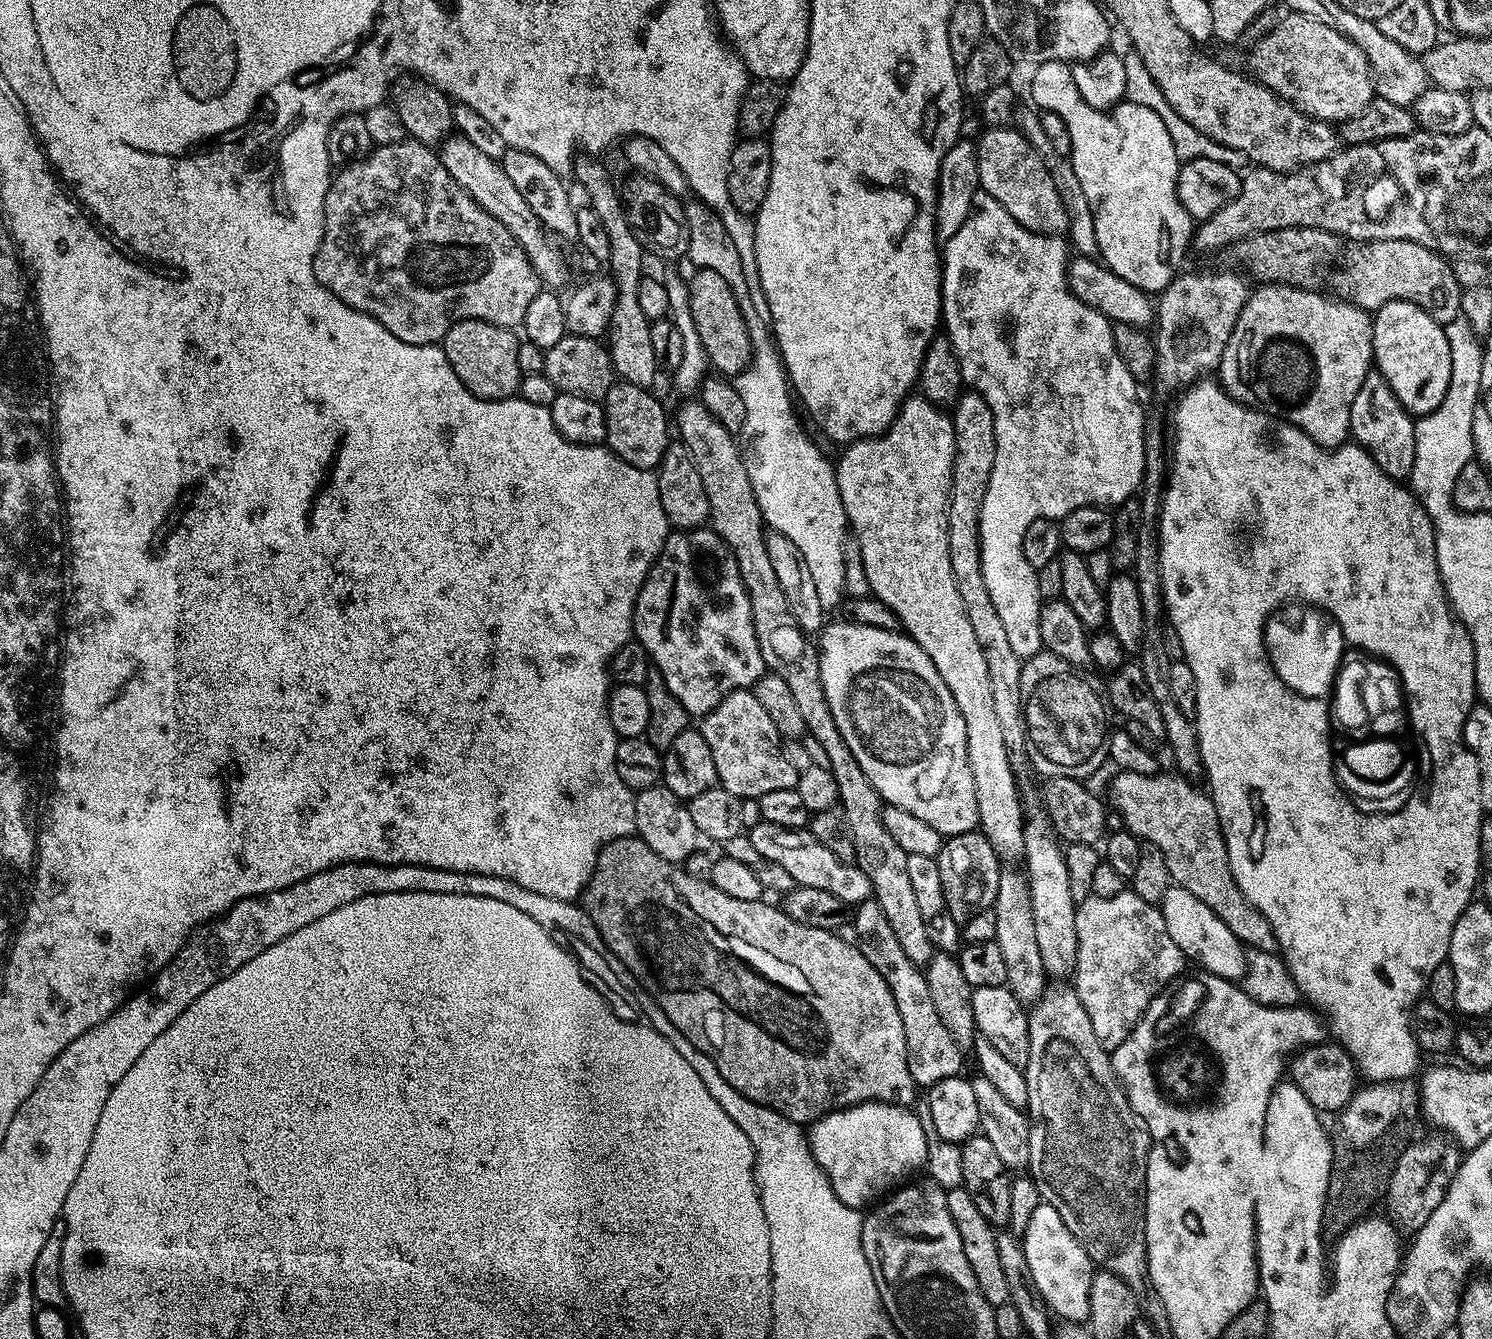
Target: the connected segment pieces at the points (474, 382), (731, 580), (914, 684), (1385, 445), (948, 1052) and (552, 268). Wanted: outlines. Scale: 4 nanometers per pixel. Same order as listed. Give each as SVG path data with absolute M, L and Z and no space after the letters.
M463 320L444 335L442 347L454 374L458 374L475 396L483 400L506 400L515 397L520 390L518 346L521 342L521 337L511 328L481 320Z
M708 526L691 530L676 530L669 535L668 540L664 543L664 549L656 557L652 569L648 571L648 576L640 587L632 615L632 630L635 640L648 651L651 667L658 669L662 678L666 678L666 686L670 686L670 694L674 694L674 698L678 698L678 702L682 702L682 706L686 706L688 715L692 718L703 718L707 712L714 710L714 706L718 706L718 702L725 700L732 692L751 689L766 672L762 650L758 646L758 638L754 634L754 618L750 614L750 598L748 591L744 588L742 574L738 570L738 562L733 558L732 552L724 543L723 538Z
M843 618L837 620L837 624L825 623L818 636L822 690L826 694L826 702L830 702L830 714L834 714L834 724L838 726L842 738L846 738L846 746L850 746L850 754L858 758L858 766L866 770L866 778L870 778L874 790L878 790L881 801L884 804L902 806L902 810L910 810L914 818L922 818L922 822L934 826L934 830L938 830L944 838L977 831L980 815L978 814L978 798L974 790L974 774L970 774L970 762L966 754L966 722L962 722L962 714L958 714L958 706L946 682L942 682L942 674L938 674L934 662L930 662L928 655L912 641L911 636L901 634L899 631L878 630L874 626L850 624Z
M1370 370L1364 381L1358 386L1358 394L1354 394L1354 402L1350 406L1351 439L1364 448L1390 474L1390 478L1404 482L1411 477L1414 466L1414 417L1398 402L1394 390L1386 382L1381 372Z
M869 898L855 905L856 937L854 943L860 953L882 974L890 994L894 994L894 1002L898 1006L898 1014L902 1014L902 1030L906 1030L906 1054L910 1078L917 1086L931 1086L942 1082L942 1078L961 1075L960 1067L964 1064L965 1053L954 1042L950 1030L942 1018L938 1018L938 1010L930 999L930 986L926 986L926 978L917 964L906 956L902 945L894 936L893 927L883 913L882 906L875 898Z
M463 134L449 137L439 147L438 155L446 170L453 175L454 182L458 182L458 186L464 188L474 202L482 210L486 210L486 214L490 214L510 230L510 234L522 246L526 258L534 266L541 281L549 289L560 290L568 280L568 268L564 265L564 256L551 244L553 241L542 227L540 219L534 214L534 210L526 206L526 198L522 198L522 194L518 194L518 189L514 187L514 182L506 178L503 163L491 160L486 154L482 154L482 150L478 150L478 146L474 146L474 142L470 142Z

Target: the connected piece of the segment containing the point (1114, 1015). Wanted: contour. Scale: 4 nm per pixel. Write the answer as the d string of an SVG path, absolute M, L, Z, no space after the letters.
M1123 890L1113 897L1086 897L1076 910L1076 930L1078 946L1074 987L1082 1006L1086 1006L1086 1014L1090 1014L1094 1038L1098 1038L1103 1048L1115 1050L1134 1030L1153 998L1161 995L1170 982L1181 975L1180 967L1186 964L1186 957L1174 938L1170 938L1170 930L1166 930L1164 915L1159 907L1142 902L1142 898L1138 898L1138 894L1131 890Z

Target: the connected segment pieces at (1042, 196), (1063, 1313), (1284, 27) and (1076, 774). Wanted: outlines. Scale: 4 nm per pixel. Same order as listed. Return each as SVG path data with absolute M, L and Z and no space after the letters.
M1012 126L988 128L975 141L980 188L992 196L1014 219L1032 232L1060 234L1068 227L1066 210L1041 155L1028 143L1027 137Z
M1041 1202L1026 1226L1021 1244L1034 1277L1036 1292L1045 1307L1059 1319L1085 1323L1089 1316L1090 1282L1096 1271L1095 1265L1081 1243L1062 1221L1058 1210Z
M1297 12L1284 14L1253 46L1251 75L1315 120L1349 120L1374 98L1372 67L1366 54L1338 30Z
M1041 650L1029 660L1021 663L1022 698L1024 704L1025 724L1028 727L1027 743L1031 748L1030 764L1041 772L1041 777L1065 776L1081 782L1087 781L1103 764L1108 754L1108 712L1106 700L1100 697L1096 684L1087 675L1085 669L1076 668L1070 662L1058 658L1052 652Z

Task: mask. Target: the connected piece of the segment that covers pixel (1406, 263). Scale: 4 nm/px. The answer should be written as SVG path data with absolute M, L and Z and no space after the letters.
M1370 240L1356 242L1343 249L1335 267L1326 275L1323 287L1331 295L1365 310L1381 308L1386 302L1405 300L1430 314L1434 322L1446 325L1461 315L1461 286L1453 272L1453 265L1439 252L1432 252L1426 246L1409 240Z

